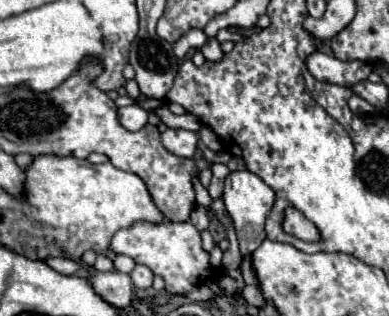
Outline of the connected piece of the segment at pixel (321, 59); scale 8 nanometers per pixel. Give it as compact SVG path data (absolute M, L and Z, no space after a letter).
M313 53L307 59L307 67L317 81L335 83L341 87L353 87L355 83L365 81L371 73L371 63L339 61L337 57L325 53Z

